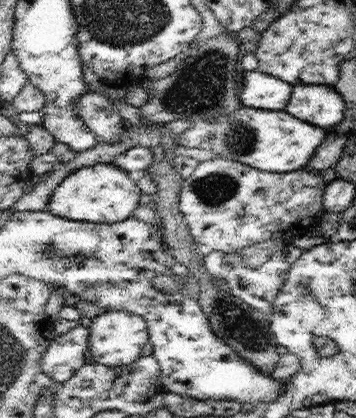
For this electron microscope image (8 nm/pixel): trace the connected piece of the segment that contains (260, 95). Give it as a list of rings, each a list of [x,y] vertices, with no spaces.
[[[245,70],[243,103],[248,107],[287,110],[295,85],[262,70]]]

